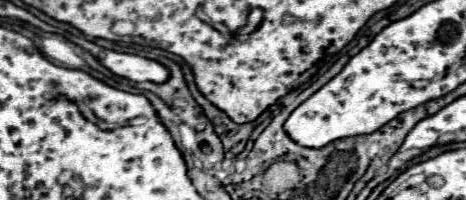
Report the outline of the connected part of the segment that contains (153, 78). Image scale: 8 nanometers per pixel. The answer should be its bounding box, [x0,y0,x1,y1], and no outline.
[99,50,169,84]

